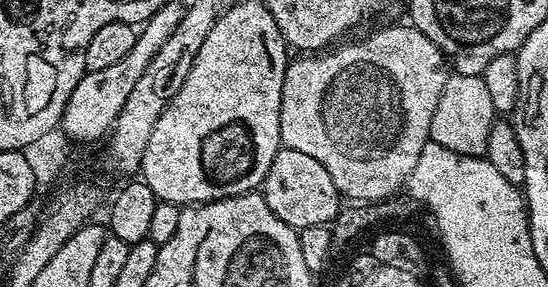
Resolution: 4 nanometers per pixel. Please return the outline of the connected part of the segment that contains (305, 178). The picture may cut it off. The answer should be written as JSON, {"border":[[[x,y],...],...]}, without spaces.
{"border":[[[280,148],[271,159],[271,167],[265,176],[263,196],[267,207],[283,219],[283,223],[298,231],[307,227],[329,225],[343,208],[343,198],[337,192],[335,183],[331,183],[331,175],[327,175],[327,167],[311,159],[304,151]]]}

